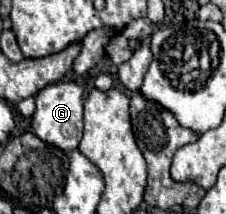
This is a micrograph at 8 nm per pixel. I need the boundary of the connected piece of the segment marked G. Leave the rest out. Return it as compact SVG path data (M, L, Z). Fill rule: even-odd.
M56 82L44 86L36 94L36 110L32 114L34 134L52 146L60 146L64 152L76 150L82 138L82 100L84 92L76 82Z

